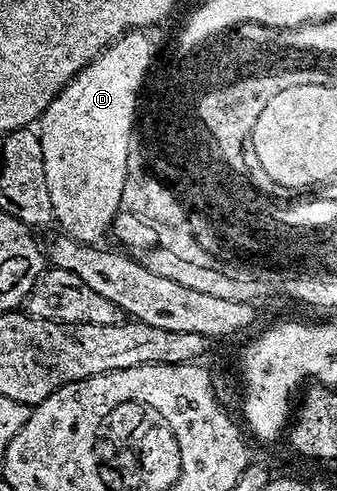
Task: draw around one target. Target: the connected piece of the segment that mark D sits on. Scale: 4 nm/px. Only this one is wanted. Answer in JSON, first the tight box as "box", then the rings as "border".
{"box":[41,31,155,243],"border":[[[132,31],[123,34],[111,46],[108,46],[87,65],[82,72],[78,73],[74,79],[60,91],[59,96],[53,99],[53,103],[49,103],[49,107],[43,113],[41,118],[41,136],[43,139],[43,158],[45,159],[45,183],[49,183],[49,199],[53,199],[53,211],[55,212],[55,221],[58,228],[62,232],[67,233],[73,239],[78,241],[86,241],[88,243],[102,242],[102,237],[112,232],[115,216],[118,215],[122,203],[119,189],[123,189],[123,182],[121,181],[121,167],[125,164],[127,158],[127,140],[129,128],[129,115],[133,106],[135,106],[135,95],[141,91],[141,84],[147,77],[147,64],[155,57],[155,45],[147,38],[148,34],[143,31]]]}

